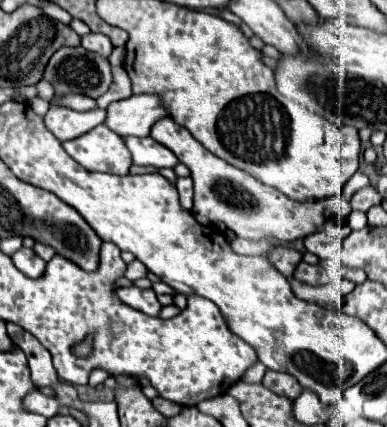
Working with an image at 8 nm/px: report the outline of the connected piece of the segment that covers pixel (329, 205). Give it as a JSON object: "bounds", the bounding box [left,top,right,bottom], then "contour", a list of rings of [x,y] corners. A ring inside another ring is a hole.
{"bounds":[150,116,370,242],"contour":[[[170,116],[160,118],[158,124],[152,126],[150,136],[156,142],[170,148],[176,154],[176,158],[190,168],[190,176],[194,180],[192,214],[196,216],[196,220],[200,220],[200,224],[224,222],[236,236],[248,238],[248,240],[260,240],[260,238],[272,236],[272,238],[288,242],[288,240],[298,240],[312,232],[318,232],[318,230],[322,230],[322,226],[326,224],[326,220],[332,214],[342,210],[342,206],[344,206],[344,216],[346,216],[350,212],[348,196],[352,196],[352,192],[370,184],[366,174],[356,172],[348,180],[348,184],[344,186],[340,196],[296,202],[296,200],[290,200],[286,194],[282,194],[278,188],[272,188],[272,186],[256,180],[254,176],[250,176],[248,172],[234,168],[226,160],[214,156],[186,128],[178,126]]]}

